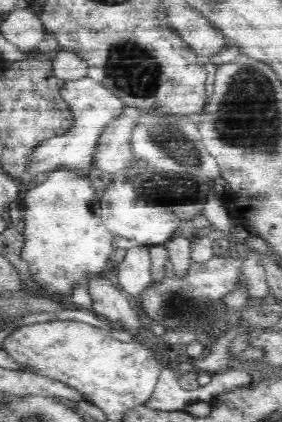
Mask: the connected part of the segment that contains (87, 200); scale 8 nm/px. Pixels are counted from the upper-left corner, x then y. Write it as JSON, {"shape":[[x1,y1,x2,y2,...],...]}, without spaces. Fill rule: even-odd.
{"shape":[[60,167,32,184,25,194,24,243,18,261,48,291,66,295,72,283,93,281,109,273,114,236,102,221,102,205,87,175]]}

